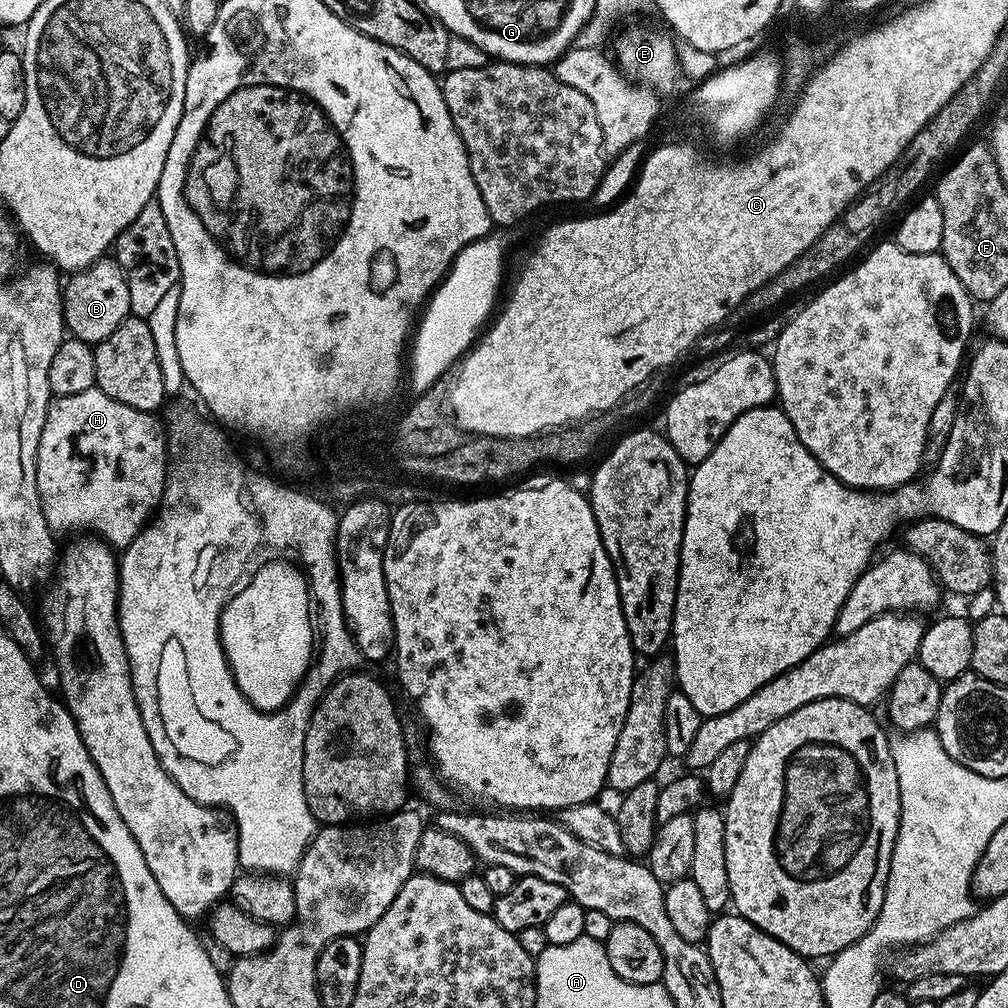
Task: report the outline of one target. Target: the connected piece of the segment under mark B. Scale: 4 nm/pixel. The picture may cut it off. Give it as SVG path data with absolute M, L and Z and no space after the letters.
M115 259L95 260L89 268L82 268L63 285L64 323L75 339L93 346L105 340L130 315L130 290L127 278Z

